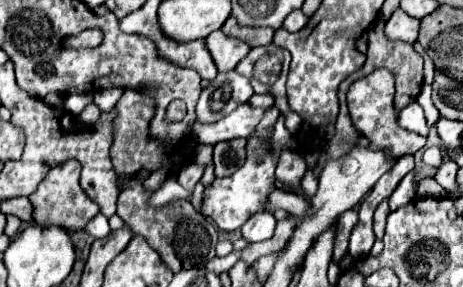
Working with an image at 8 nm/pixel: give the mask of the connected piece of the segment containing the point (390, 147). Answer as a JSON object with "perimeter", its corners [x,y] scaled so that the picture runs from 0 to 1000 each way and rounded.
{"perimeter":[[[816,237],[808,251],[799,251],[795,265],[769,279],[752,328],[752,383],[756,383],[756,411],[760,411],[760,432],[773,446],[773,460],[795,481],[803,523],[825,523],[834,530],[838,551],[868,551],[877,537],[894,537],[903,523],[916,516],[920,502],[920,481],[907,474],[907,467],[894,467],[886,453],[873,453],[860,439],[860,390],[851,376],[851,265],[842,244],[829,244],[829,237]]]}

